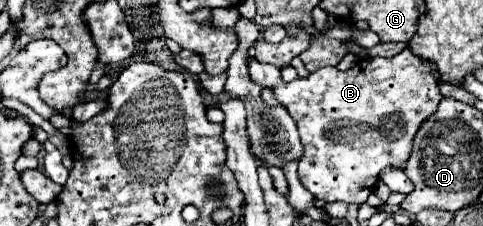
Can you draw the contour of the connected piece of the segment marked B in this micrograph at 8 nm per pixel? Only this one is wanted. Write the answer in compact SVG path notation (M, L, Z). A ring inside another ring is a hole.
M408 47L394 57L372 57L356 63L348 71L336 67L324 67L308 77L298 77L290 83L284 83L278 77L278 67L258 63L256 59L248 61L252 81L262 87L272 87L276 99L288 109L290 117L296 121L304 155L298 163L298 177L302 185L322 201L344 201L362 205L362 183L368 185L368 165L394 165L404 167L408 153L412 151L412 139L420 123L436 111L442 95L438 91L438 81L432 77L430 67L424 59L414 55Z

